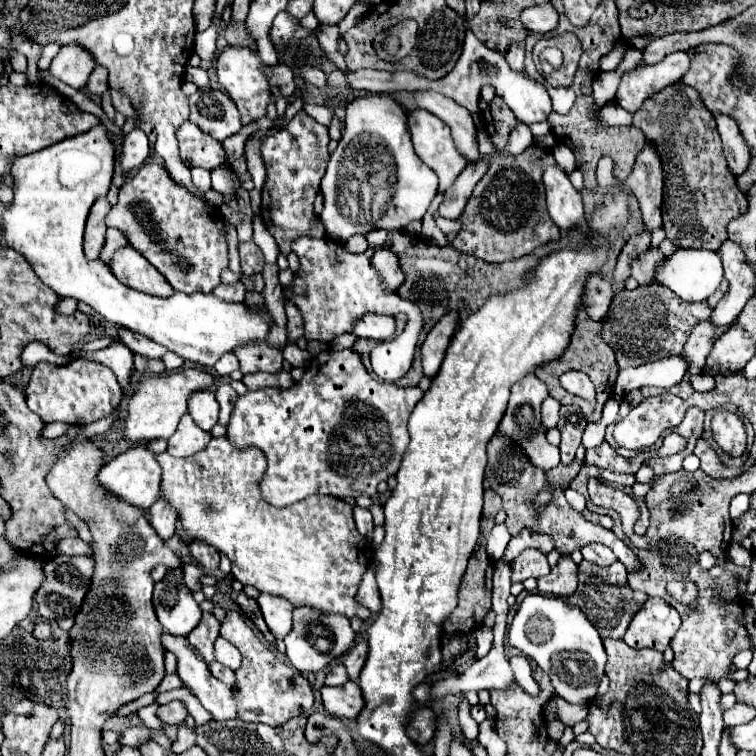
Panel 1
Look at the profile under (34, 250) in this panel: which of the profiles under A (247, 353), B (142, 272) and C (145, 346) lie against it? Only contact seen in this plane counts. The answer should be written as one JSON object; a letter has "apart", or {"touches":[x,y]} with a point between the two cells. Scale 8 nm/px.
{"A":{"touches":[249,340]},"B":{"touches":[134,287]},"C":{"touches":[146,336]}}

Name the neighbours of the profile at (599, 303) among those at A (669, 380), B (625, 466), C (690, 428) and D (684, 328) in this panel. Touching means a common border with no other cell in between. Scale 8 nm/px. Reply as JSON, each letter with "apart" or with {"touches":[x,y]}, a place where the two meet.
{"A":"apart","B":"apart","C":"apart","D":{"touches":[608,309]}}

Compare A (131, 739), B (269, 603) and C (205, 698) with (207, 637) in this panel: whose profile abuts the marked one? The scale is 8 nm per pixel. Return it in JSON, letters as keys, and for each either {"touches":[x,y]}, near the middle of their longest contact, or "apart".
{"A":"apart","B":"apart","C":{"touches":[196,650]}}

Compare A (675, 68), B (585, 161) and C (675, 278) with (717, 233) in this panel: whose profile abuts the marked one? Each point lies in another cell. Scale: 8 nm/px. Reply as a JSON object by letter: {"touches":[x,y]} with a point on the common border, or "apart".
{"A":{"touches":[656,93]},"B":{"touches":[640,129]},"C":{"touches":[697,248]}}

